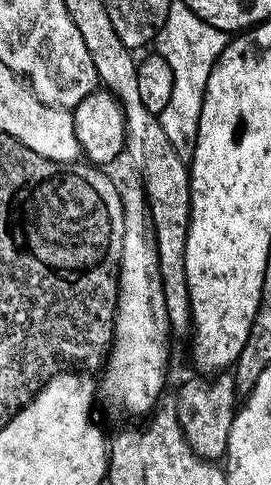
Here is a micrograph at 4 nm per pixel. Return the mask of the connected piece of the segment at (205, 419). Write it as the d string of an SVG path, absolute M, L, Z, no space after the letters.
M222 371L201 380L205 381L189 381L178 391L175 408L181 430L184 431L187 443L193 452L204 460L217 463L225 457L233 415L239 408L239 394L232 372Z

